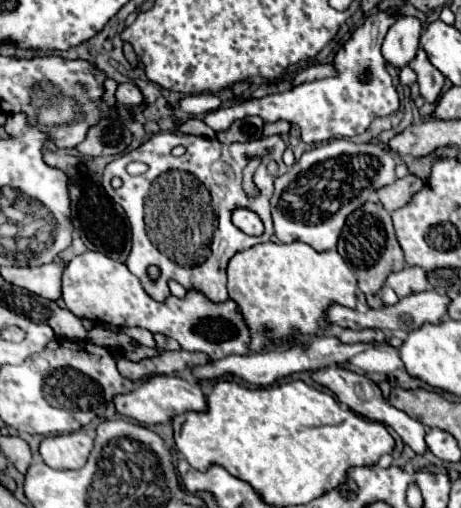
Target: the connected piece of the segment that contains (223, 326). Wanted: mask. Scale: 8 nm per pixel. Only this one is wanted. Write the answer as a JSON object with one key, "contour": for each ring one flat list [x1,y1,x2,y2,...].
{"contour":[[87,251,77,255,67,263,63,273,63,301,71,313,81,319,109,323,117,327,143,327,151,333,163,333,179,341,181,349,203,351,211,359,223,359,227,355,245,355,249,351,247,325,239,313,235,313,235,303,229,299,223,305,215,305,203,297,203,293,189,291,185,299,167,297,163,305,147,297,139,279,129,273,129,269,109,259,103,253]]}

